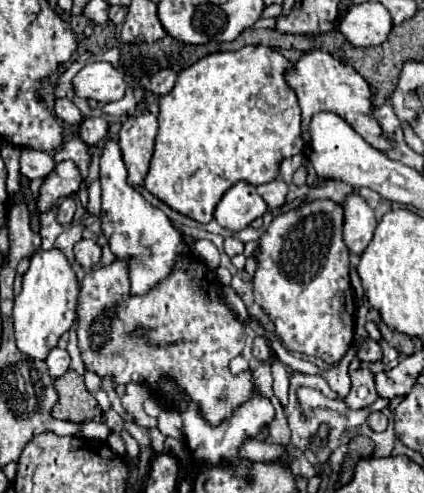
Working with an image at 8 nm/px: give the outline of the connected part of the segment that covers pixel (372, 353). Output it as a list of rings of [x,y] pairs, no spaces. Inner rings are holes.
[[[368,338],[358,346],[358,358],[362,362],[380,362],[382,360],[382,348],[374,340]]]

